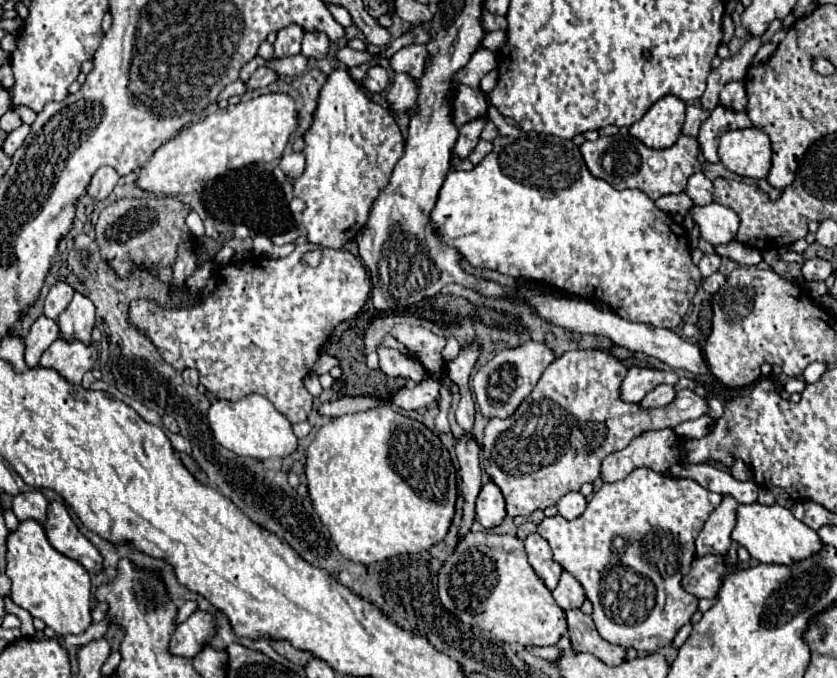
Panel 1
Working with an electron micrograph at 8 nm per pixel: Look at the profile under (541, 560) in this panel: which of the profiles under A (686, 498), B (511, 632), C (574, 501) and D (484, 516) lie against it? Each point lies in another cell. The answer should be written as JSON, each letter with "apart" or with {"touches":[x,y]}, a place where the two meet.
{"A":{"touches":[550,549]},"B":{"touches":[533,567]},"C":"apart","D":"apart"}

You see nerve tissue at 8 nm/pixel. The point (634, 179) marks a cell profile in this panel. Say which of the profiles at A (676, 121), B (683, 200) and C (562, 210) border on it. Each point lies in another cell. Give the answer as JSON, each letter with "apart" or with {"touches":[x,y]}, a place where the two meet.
{"A":{"touches":[653,148]},"B":{"touches":[669,194]},"C":{"touches":[609,182]}}

